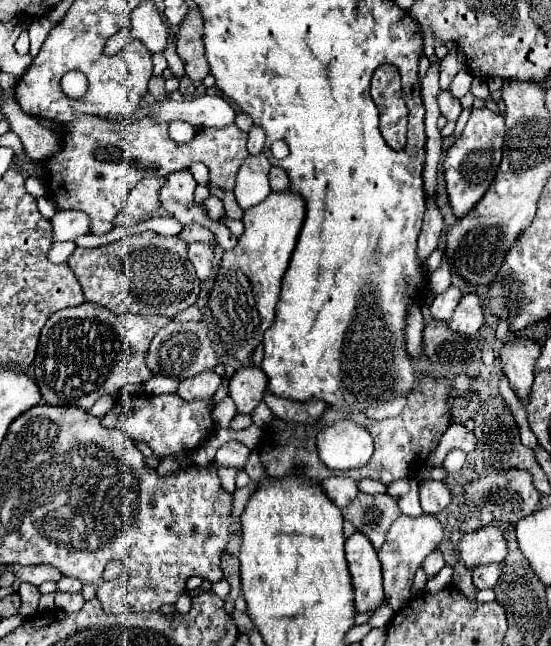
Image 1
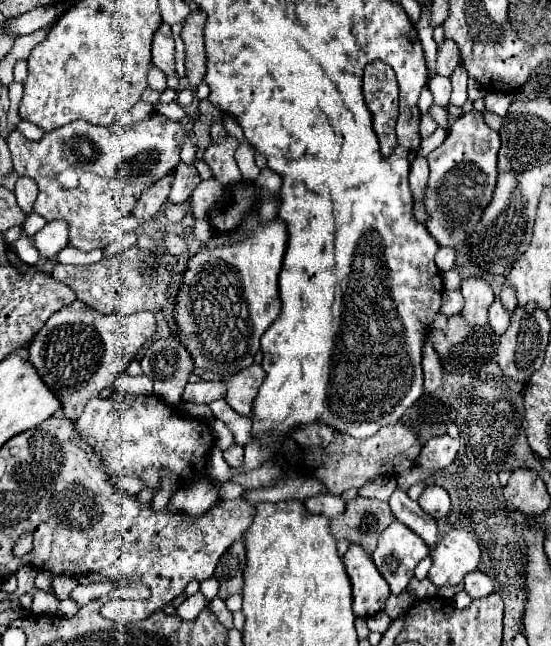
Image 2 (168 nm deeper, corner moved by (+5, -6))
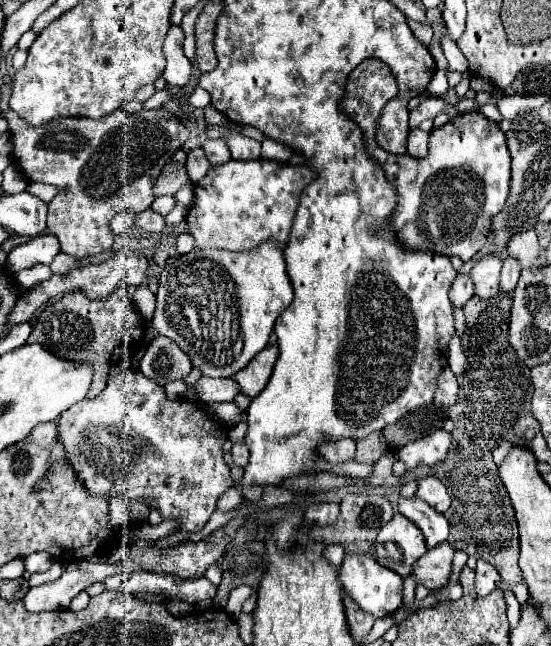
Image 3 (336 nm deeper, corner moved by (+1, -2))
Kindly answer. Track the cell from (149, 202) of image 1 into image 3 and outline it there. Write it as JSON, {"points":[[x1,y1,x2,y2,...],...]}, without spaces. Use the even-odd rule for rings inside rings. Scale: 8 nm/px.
{"points":[[177,149,171,159,165,163,157,183,155,183,155,197,161,197,161,195,175,195,183,185,189,183,189,175,187,175,187,167,185,167,185,161,187,161,187,153,183,149]]}

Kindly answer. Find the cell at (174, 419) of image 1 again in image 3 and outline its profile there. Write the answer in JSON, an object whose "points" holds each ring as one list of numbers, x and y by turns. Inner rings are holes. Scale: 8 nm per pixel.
{"points":[[137,369,109,375,105,389,95,399,75,403,59,417,57,433,77,479,91,495,103,495,107,499,121,497,127,505,141,499,149,509,157,509,163,519,173,517,179,531,201,531,215,511,217,499,233,485,229,467,223,461,227,425,201,405,185,399,167,399,165,389]]}

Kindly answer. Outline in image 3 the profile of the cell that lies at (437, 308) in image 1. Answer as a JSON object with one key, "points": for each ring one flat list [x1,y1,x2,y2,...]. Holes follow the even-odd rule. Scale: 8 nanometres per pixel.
{"points":[[459,273,459,275,455,277,451,289,449,289,449,299,451,299,451,303,453,303,455,307,463,307,463,305,473,297,473,293,475,293,475,291,473,291,473,281,471,281,471,277]]}

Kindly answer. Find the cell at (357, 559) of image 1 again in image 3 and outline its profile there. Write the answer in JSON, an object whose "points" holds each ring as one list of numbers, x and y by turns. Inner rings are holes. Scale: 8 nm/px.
{"points":[[345,555,343,565,339,569,339,581,343,583,349,597,373,617,385,617,395,613,401,607,403,595,403,577,395,571,379,565,371,555]]}

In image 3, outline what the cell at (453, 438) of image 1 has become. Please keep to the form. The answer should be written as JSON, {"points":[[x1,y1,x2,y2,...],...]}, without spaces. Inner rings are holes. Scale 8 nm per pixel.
{"points":[[437,429,413,443,407,443,397,451,397,455,407,467,435,465,441,459,445,459,449,451,449,443,451,443,451,435,443,429]]}

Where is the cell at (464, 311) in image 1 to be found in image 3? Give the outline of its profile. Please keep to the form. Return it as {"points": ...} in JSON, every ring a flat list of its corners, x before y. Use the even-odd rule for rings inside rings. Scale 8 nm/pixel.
{"points":[[489,253,477,261,473,271,469,273,475,285,475,293,481,299,491,299,499,291,499,273,503,267,503,259,497,253]]}

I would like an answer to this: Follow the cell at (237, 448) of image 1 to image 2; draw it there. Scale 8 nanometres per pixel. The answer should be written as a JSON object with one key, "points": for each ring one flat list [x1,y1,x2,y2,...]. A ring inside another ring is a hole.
{"points":[[233,443,229,449,223,451,223,459,227,461,229,467,241,467,243,465,243,447]]}

